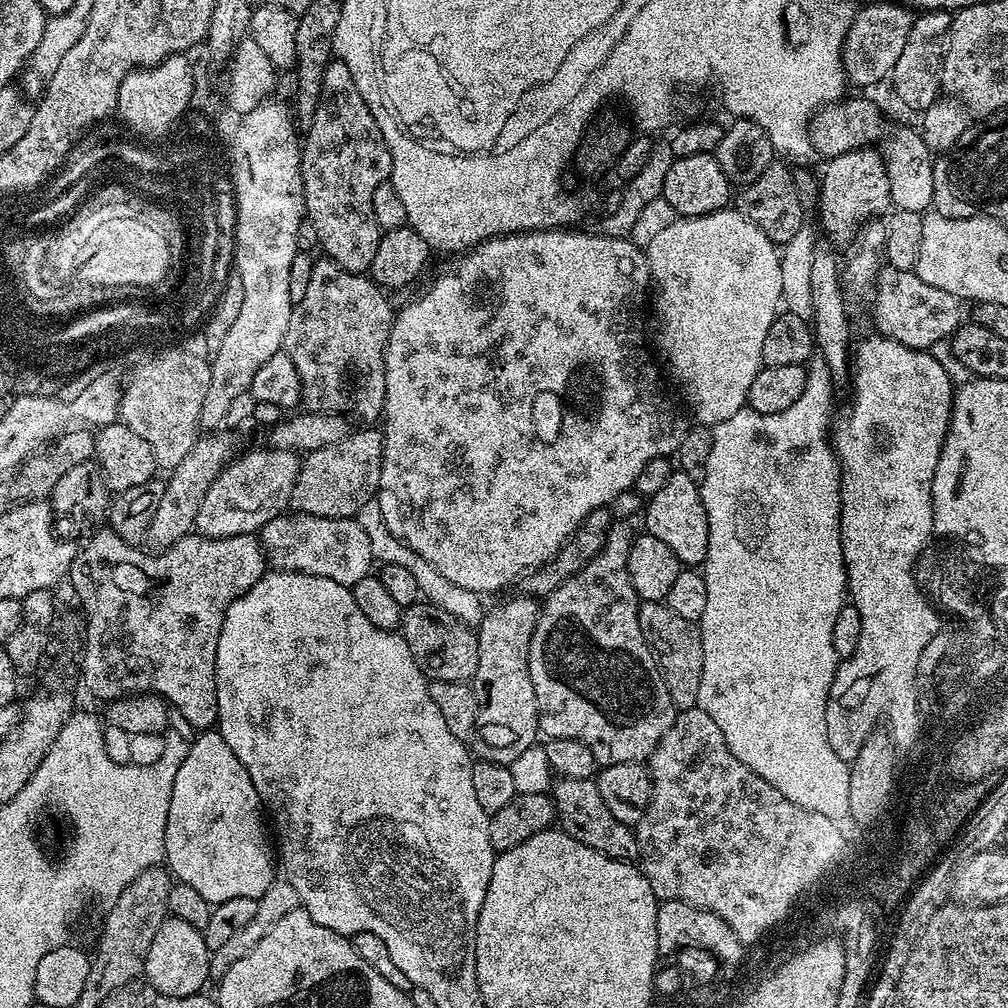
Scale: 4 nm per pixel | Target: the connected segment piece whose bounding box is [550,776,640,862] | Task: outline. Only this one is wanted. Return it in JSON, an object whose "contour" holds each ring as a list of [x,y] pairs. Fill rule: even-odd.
{"contour":[[[561,776],[553,783],[550,795],[556,805],[559,827],[563,831],[570,833],[574,838],[578,838],[578,842],[582,842],[610,858],[632,862],[639,857],[640,843],[636,840],[635,831],[629,825],[618,822],[618,818],[614,818],[614,814],[610,814],[610,809],[606,806],[606,801],[602,799],[602,794],[598,794],[595,779],[587,780],[586,778],[566,778]]]}

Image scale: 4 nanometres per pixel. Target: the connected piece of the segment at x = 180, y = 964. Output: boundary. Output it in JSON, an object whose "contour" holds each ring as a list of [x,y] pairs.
{"contour":[[[169,916],[162,922],[162,926],[158,926],[158,934],[154,934],[154,942],[150,942],[150,950],[146,950],[143,979],[148,980],[148,984],[153,988],[153,993],[156,996],[186,998],[195,992],[203,993],[205,991],[204,983],[209,983],[210,980],[208,974],[209,955],[201,929],[189,926],[187,922],[182,922],[182,918]]]}

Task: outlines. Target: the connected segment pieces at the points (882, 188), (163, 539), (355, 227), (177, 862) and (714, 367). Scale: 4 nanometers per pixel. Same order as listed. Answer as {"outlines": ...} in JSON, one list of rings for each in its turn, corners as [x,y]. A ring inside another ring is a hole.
{"outlines":[[[[874,146],[846,152],[829,159],[818,178],[816,201],[820,214],[819,227],[828,233],[827,239],[836,246],[848,243],[870,216],[887,215],[892,203],[889,178],[883,153]]],[[[212,430],[201,435],[194,442],[190,454],[186,454],[186,458],[182,458],[182,462],[178,462],[178,466],[167,473],[162,502],[158,502],[154,518],[150,518],[147,543],[157,544],[155,547],[163,550],[195,529],[198,506],[202,506],[206,490],[214,486],[214,478],[218,478],[218,474],[222,474],[224,467],[231,464],[241,451],[240,440],[236,435],[232,430]]],[[[334,58],[326,66],[326,75],[322,78],[322,98],[318,102],[318,110],[314,110],[314,122],[310,122],[310,130],[302,136],[300,169],[304,211],[306,218],[314,222],[314,230],[318,230],[318,245],[324,248],[323,255],[342,266],[342,270],[367,273],[374,262],[374,253],[378,251],[382,235],[382,229],[374,218],[374,190],[389,183],[392,155],[374,114],[370,114],[370,106],[366,106],[366,102],[362,102],[362,94],[358,94],[358,86],[346,62]]],[[[201,731],[188,745],[186,762],[178,766],[166,818],[164,860],[179,883],[194,886],[214,906],[230,898],[259,900],[277,879],[278,860],[260,795],[219,731]]],[[[725,210],[705,216],[678,218],[668,229],[659,232],[654,238],[654,242],[650,242],[646,255],[648,269],[652,275],[650,284],[654,289],[654,300],[656,296],[656,312],[660,315],[660,325],[656,328],[654,344],[658,352],[658,347],[660,347],[659,355],[662,360],[662,355],[664,355],[663,363],[666,368],[666,363],[668,363],[669,370],[676,372],[676,384],[680,387],[681,394],[684,395],[683,403],[685,405],[688,403],[692,407],[691,415],[694,420],[694,415],[696,415],[695,423],[700,426],[715,426],[718,422],[726,422],[726,418],[734,418],[734,414],[738,414],[738,410],[747,405],[750,382],[754,382],[758,366],[762,365],[762,342],[770,330],[770,322],[774,322],[774,318],[782,308],[782,266],[777,245],[773,244],[770,238],[766,238],[766,234],[762,234],[762,230],[758,230],[758,226],[754,226],[754,222],[750,222],[735,210]]]]}

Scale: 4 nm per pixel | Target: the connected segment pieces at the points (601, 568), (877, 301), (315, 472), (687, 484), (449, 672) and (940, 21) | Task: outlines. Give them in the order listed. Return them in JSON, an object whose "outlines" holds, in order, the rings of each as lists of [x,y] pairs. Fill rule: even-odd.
{"outlines":[[[[613,526],[608,531],[606,542],[598,555],[586,566],[582,566],[582,570],[578,570],[578,574],[574,574],[566,582],[562,582],[562,586],[558,586],[549,596],[543,597],[542,603],[539,605],[537,625],[530,641],[529,672],[530,681],[533,682],[534,686],[534,696],[537,698],[539,731],[545,737],[554,740],[558,738],[574,738],[578,742],[590,746],[597,765],[600,766],[621,764],[622,762],[639,764],[647,761],[653,750],[658,746],[662,734],[666,734],[666,730],[670,730],[670,726],[676,721],[678,711],[672,704],[670,690],[666,690],[666,682],[660,673],[660,663],[656,661],[656,656],[653,654],[651,646],[648,645],[646,638],[642,634],[642,626],[640,625],[640,606],[642,601],[637,596],[634,590],[634,582],[630,582],[630,574],[628,573],[628,559],[630,558],[630,546],[633,539],[633,533],[628,533],[626,529],[620,528],[620,526]]],[[[881,267],[874,281],[875,288],[876,297],[872,300],[875,331],[886,338],[902,342],[902,346],[935,349],[941,342],[951,338],[966,322],[965,301],[946,290],[938,290],[938,286],[922,282],[915,271]]],[[[360,426],[360,429],[349,431],[342,442],[334,442],[334,446],[326,446],[322,450],[314,450],[303,457],[300,473],[292,491],[291,507],[297,513],[322,518],[352,518],[370,502],[380,487],[382,474],[382,458],[384,457],[384,434],[376,426]]],[[[673,471],[666,481],[666,486],[647,497],[643,516],[644,524],[648,527],[645,528],[647,535],[658,538],[665,546],[670,546],[681,565],[703,565],[710,546],[710,526],[706,518],[706,506],[702,506],[702,494],[697,481],[689,478],[684,472]]],[[[417,602],[403,609],[399,631],[414,654],[414,662],[433,680],[471,681],[478,670],[478,638],[469,625],[446,610],[427,602]]],[[[948,10],[938,12],[921,11],[910,26],[906,46],[894,63],[890,83],[896,96],[915,114],[924,113],[941,95],[940,63],[944,60],[944,45],[948,43],[948,31],[952,25],[953,13]]]]}

